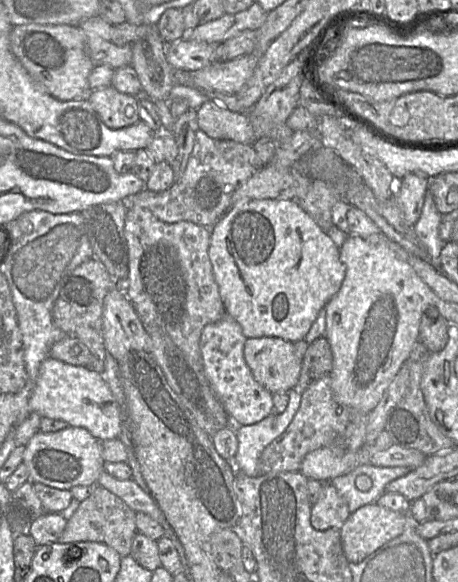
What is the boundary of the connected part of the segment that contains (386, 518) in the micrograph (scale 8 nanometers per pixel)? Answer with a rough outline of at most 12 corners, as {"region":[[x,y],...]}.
{"region":[[376,502],[340,531],[348,562],[359,563],[399,536],[406,513]]}

